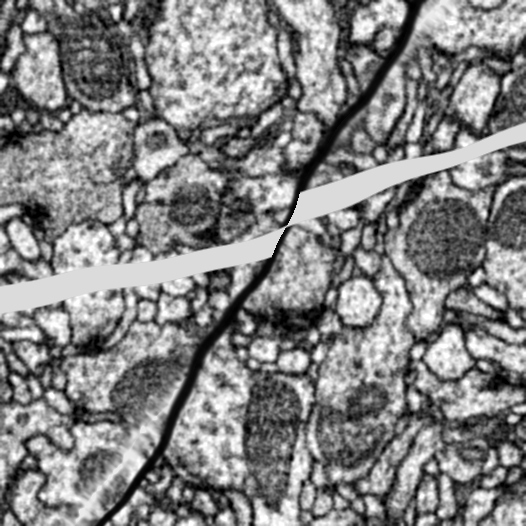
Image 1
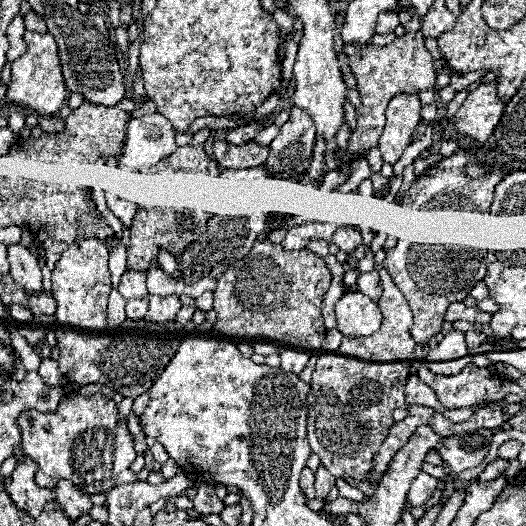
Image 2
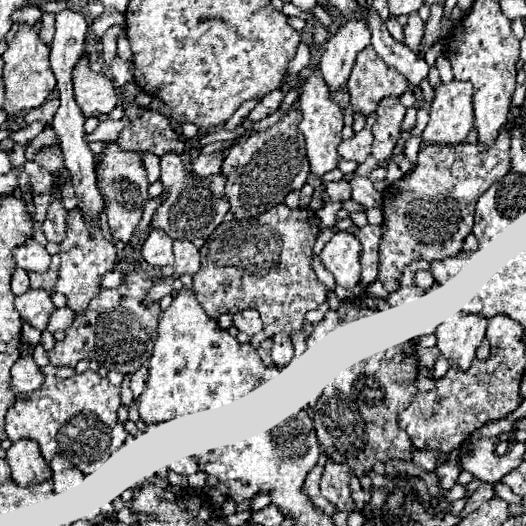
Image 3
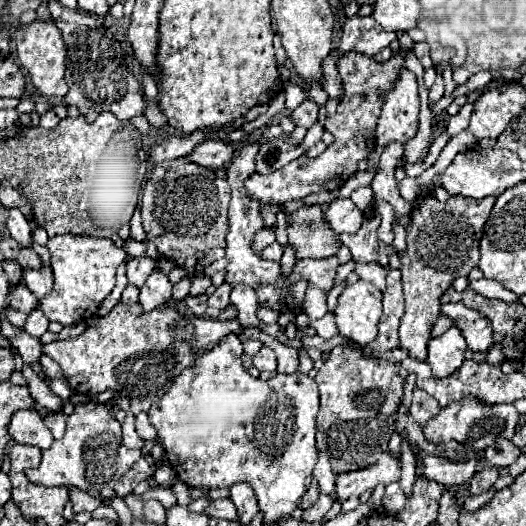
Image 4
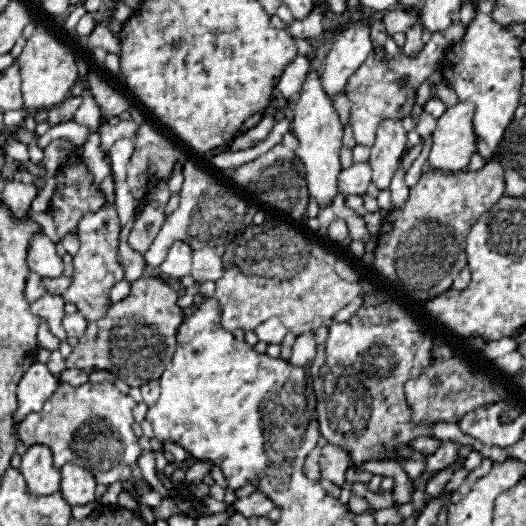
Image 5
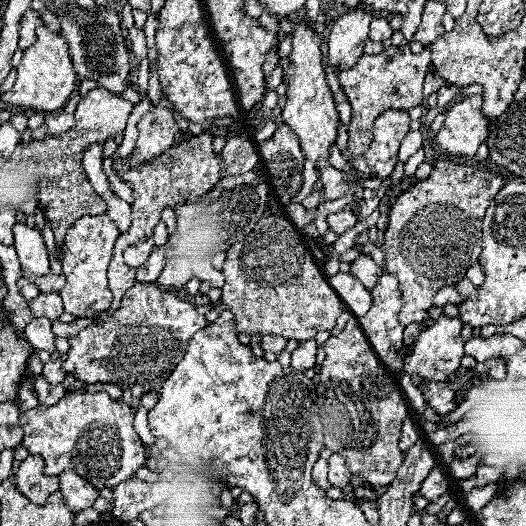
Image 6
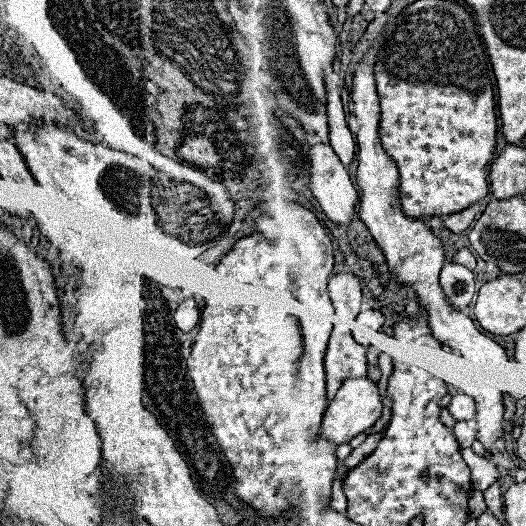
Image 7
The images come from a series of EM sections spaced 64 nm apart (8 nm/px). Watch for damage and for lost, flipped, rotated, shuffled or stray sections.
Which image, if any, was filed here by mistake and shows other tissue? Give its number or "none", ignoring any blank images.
7

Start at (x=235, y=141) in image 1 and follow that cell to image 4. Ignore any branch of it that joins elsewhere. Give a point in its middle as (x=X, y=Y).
(x=212, y=154)

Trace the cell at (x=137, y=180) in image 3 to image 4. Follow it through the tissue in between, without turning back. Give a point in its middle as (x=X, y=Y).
(x=140, y=268)

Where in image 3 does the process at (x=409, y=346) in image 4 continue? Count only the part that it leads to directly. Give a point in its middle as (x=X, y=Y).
(x=428, y=214)

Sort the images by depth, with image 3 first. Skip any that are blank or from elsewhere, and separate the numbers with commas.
3, 5, 6, 2, 1, 4

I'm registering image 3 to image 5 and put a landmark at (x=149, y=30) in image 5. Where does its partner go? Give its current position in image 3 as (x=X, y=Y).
(x=159, y=10)

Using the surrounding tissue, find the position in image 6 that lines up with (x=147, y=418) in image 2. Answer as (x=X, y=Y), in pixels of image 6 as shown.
(x=155, y=420)

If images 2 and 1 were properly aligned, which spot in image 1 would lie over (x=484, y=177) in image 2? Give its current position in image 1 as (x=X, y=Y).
(x=483, y=181)

